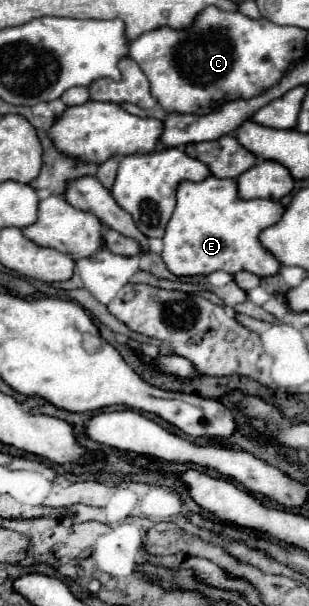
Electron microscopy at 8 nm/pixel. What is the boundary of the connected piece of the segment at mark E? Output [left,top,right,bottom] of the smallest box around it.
[162,176,284,278]

